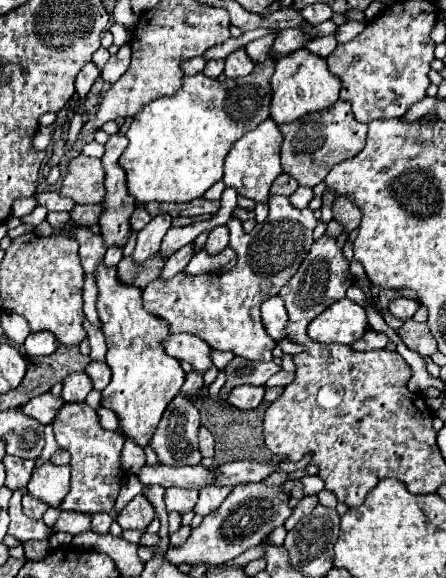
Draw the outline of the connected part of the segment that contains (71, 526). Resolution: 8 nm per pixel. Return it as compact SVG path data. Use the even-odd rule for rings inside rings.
M64 510L58 518L58 522L54 524L54 530L62 530L68 534L80 534L84 530L90 530L90 520L92 520L92 514Z

